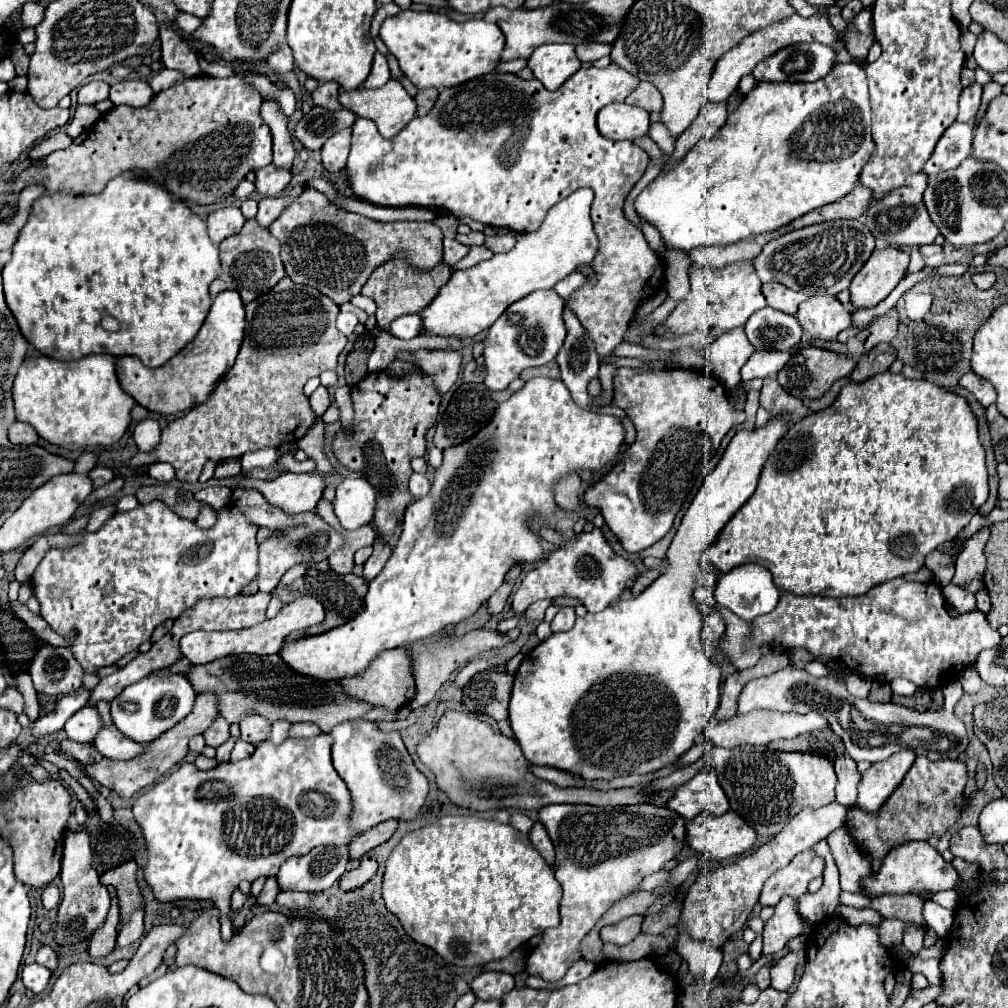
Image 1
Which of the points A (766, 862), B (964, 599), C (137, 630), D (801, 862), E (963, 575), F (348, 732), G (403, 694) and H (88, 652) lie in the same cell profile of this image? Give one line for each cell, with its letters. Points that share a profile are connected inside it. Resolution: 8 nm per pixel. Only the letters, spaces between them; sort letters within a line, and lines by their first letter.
A
B
C H
D
E
F
G

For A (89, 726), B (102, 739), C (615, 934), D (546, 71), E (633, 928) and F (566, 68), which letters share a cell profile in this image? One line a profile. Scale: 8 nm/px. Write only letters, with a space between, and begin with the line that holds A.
A
B
C E
D F

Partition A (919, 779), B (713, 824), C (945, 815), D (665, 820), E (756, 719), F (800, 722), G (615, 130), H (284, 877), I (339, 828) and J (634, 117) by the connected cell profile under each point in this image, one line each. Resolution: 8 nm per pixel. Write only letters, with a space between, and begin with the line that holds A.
A C
B
D
E F
G J
H
I

